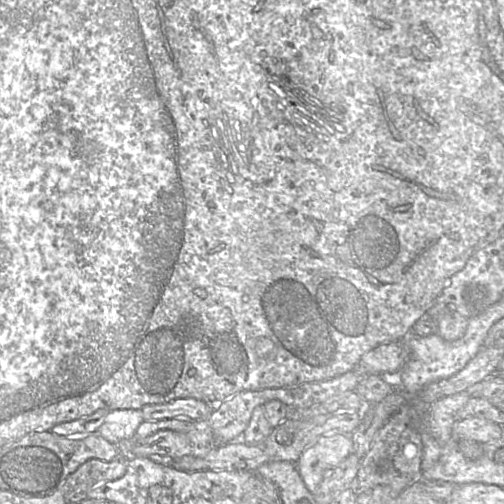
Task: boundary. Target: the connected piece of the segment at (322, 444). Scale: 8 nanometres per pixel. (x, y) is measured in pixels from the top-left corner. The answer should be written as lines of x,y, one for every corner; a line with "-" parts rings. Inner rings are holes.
332,434
319,437
296,462
307,489
313,493
327,471
337,467
353,451
351,435

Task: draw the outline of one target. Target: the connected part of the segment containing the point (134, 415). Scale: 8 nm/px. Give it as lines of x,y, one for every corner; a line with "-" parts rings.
118,409
110,411
97,433
109,442
120,445
134,437
144,421
141,409

